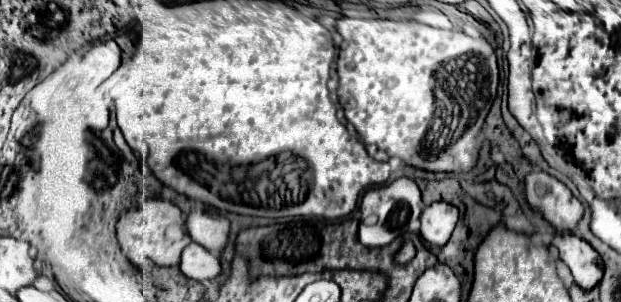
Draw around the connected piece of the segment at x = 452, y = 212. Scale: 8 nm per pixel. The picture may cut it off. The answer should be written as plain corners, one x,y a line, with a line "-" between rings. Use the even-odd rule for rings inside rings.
436,201
424,207
420,215
422,221
420,233
430,245
444,245
456,227
456,219
458,219
458,209
454,205

